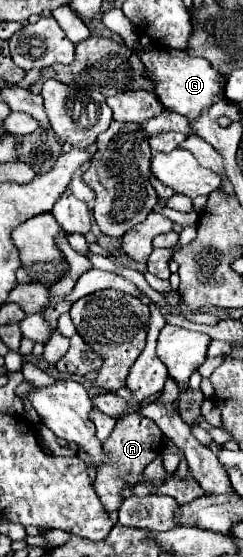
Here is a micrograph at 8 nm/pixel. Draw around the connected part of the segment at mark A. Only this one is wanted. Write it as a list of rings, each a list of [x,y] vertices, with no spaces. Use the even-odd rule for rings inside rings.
[[[130,412],[124,418],[116,420],[116,426],[112,430],[112,434],[108,436],[108,440],[104,442],[104,462],[100,464],[100,470],[96,474],[96,482],[94,482],[94,490],[104,506],[104,510],[110,514],[114,510],[120,510],[124,498],[122,498],[122,490],[128,488],[128,484],[124,482],[126,474],[134,474],[140,476],[144,472],[144,468],[160,454],[160,448],[164,444],[164,436],[162,430],[150,420],[140,416],[138,412]]]

